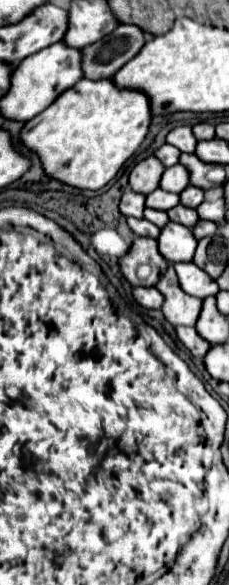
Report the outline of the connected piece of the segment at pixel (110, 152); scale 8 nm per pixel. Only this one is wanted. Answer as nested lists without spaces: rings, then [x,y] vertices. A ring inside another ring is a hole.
[[[80,79],[64,91],[42,115],[30,119],[20,139],[36,151],[44,171],[72,187],[100,189],[144,141],[152,123],[150,99],[142,91],[118,87],[112,79]]]

